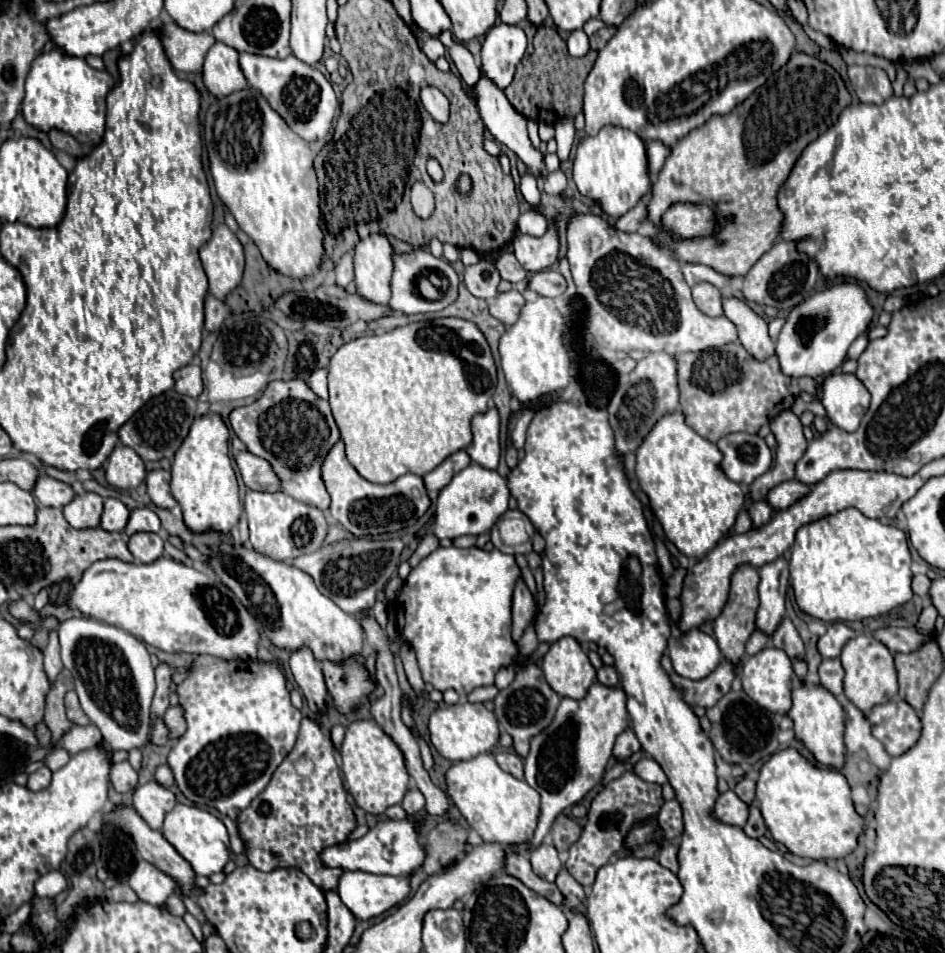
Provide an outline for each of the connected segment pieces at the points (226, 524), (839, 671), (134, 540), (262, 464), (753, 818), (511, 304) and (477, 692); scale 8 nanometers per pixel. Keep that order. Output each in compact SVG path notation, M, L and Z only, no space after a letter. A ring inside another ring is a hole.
M208 413L204 417L194 419L190 433L184 439L182 447L176 451L176 459L172 463L170 493L182 507L188 531L230 533L232 527L236 527L242 507L238 497L236 473L228 455L228 427L218 415Z
M824 659L820 669L820 683L824 689L828 689L832 695L840 695L842 693L842 679L844 679L844 669L840 659Z
M134 533L128 541L128 549L140 563L152 563L162 557L164 541L158 533Z
M248 451L236 453L234 459L236 459L236 465L242 473L242 481L248 489L268 491L268 493L280 491L280 479L276 477L272 467L264 459L260 459Z
M750 805L750 817L748 817L748 823L744 825L744 833L754 837L754 839L760 839L764 833L766 833L766 825L764 825L764 819L760 815L760 811Z
M512 289L508 293L500 293L498 295L498 301L494 305L490 305L490 313L498 321L502 321L506 327L510 327L510 325L516 323L518 315L522 311L522 303L526 303L524 297L516 289Z
M490 685L490 687L478 687L478 689L474 689L474 691L468 695L468 701L470 701L470 703L488 701L488 699L494 699L496 693L498 693L498 689L496 689L494 685Z

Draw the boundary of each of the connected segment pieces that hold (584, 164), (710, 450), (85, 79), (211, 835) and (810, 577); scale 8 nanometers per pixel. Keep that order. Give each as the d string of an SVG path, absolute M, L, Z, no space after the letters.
M602 127L596 137L584 137L576 149L574 181L582 195L604 205L608 217L622 217L636 207L638 199L642 199L652 185L644 141L622 127Z
M682 413L660 419L636 453L636 477L640 489L648 495L650 507L666 537L690 559L700 559L714 549L734 527L734 521L746 503L744 489L726 479L720 471L720 459L718 447L690 429L684 423Z
M60 49L40 53L26 77L26 95L22 101L22 113L26 121L42 131L60 129L70 133L76 141L86 147L98 145L104 135L104 115L106 115L106 95L110 93L114 79L108 71L98 71L78 59L66 55Z
M178 803L166 815L164 827L162 827L162 835L174 845L174 849L186 861L190 861L190 865L196 871L196 875L218 873L230 861L230 847L228 847L230 841L228 841L228 831L226 831L224 823L218 817L214 817L208 811L202 811L198 807L190 807L190 805Z
M858 509L838 511L796 531L796 543L792 545L790 557L790 581L798 607L816 619L834 623L884 615L912 599L914 593L910 587L910 579L910 551L904 531L892 525L884 525L878 519L870 519Z

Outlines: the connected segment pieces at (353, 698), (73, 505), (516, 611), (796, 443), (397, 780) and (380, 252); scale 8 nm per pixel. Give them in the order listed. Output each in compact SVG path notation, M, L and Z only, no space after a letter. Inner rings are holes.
M348 659L344 663L324 661L322 671L326 677L326 687L342 713L352 711L358 701L368 697L374 689L374 683L368 679L368 671L360 659Z
M98 493L76 495L68 505L64 505L64 517L74 529L98 527L102 515L102 497Z
M518 579L512 599L512 639L518 641L524 633L524 629L532 623L536 613L536 601L522 579Z
M790 409L782 411L782 415L776 415L770 421L770 429L778 441L776 465L768 473L760 475L750 485L750 493L748 493L750 501L766 501L766 495L772 487L776 487L782 481L794 479L794 467L806 451L806 439L802 435L802 423Z
M354 721L346 729L346 737L340 747L340 757L346 791L354 797L356 805L362 811L382 815L390 805L402 803L410 781L402 751L374 721Z
M374 233L354 247L354 269L358 293L372 301L386 305L390 301L390 279L394 271L394 247L386 235Z

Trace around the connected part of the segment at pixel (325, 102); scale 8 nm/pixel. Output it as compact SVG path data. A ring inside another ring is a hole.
M240 53L240 67L250 87L254 87L264 95L270 107L274 107L274 111L282 115L282 119L290 125L290 129L296 135L300 135L308 143L324 139L328 135L334 113L338 109L338 99L332 89L332 83L316 67L302 63L294 55L286 59L272 59L272 57L250 55L250 53Z

